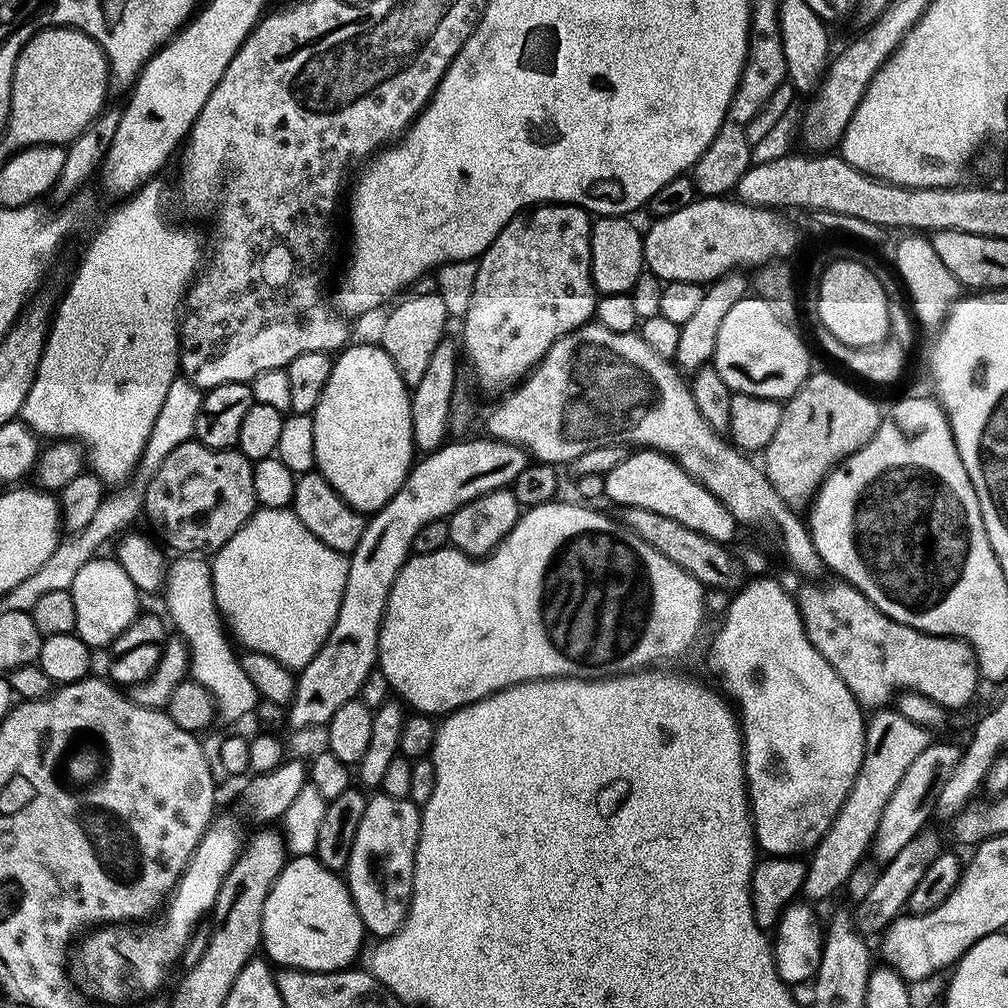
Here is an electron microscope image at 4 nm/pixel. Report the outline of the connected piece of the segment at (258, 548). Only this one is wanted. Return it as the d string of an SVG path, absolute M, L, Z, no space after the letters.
M257 507L252 517L240 527L211 557L212 585L216 610L220 613L227 631L241 640L249 652L261 652L274 658L282 666L293 670L304 668L318 654L338 618L342 594L346 590L348 562L343 552L330 550L326 542L318 542L302 522L292 513L291 507Z

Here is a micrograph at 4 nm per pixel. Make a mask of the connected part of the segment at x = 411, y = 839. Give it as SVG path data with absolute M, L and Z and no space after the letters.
M376 794L369 799L354 834L346 867L348 893L362 918L365 933L372 935L373 932L376 938L393 936L408 913L420 841L420 814L421 809L413 800Z

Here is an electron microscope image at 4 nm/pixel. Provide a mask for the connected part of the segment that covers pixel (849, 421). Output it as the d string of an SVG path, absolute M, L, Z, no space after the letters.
M813 371L783 409L778 431L763 450L762 467L789 508L807 509L829 472L874 438L882 419L882 408L842 377L832 372Z

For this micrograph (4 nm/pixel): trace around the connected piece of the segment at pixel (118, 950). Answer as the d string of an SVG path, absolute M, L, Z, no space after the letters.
M217 819L209 828L208 833L200 840L200 844L194 850L192 859L188 861L187 868L180 875L180 881L172 889L171 896L166 901L163 909L164 925L159 928L156 922L144 922L139 926L100 926L95 930L89 931L75 945L74 948L74 968L80 971L79 987L85 993L93 992L104 1004L124 1004L131 996L144 996L156 994L160 988L160 983L164 980L164 975L168 972L168 967L172 963L179 961L183 957L185 948L188 947L189 940L193 939L196 923L200 919L207 917L212 908L216 905L218 890L226 878L226 874L234 866L236 857L240 855L242 847L242 836L240 832L228 820Z

